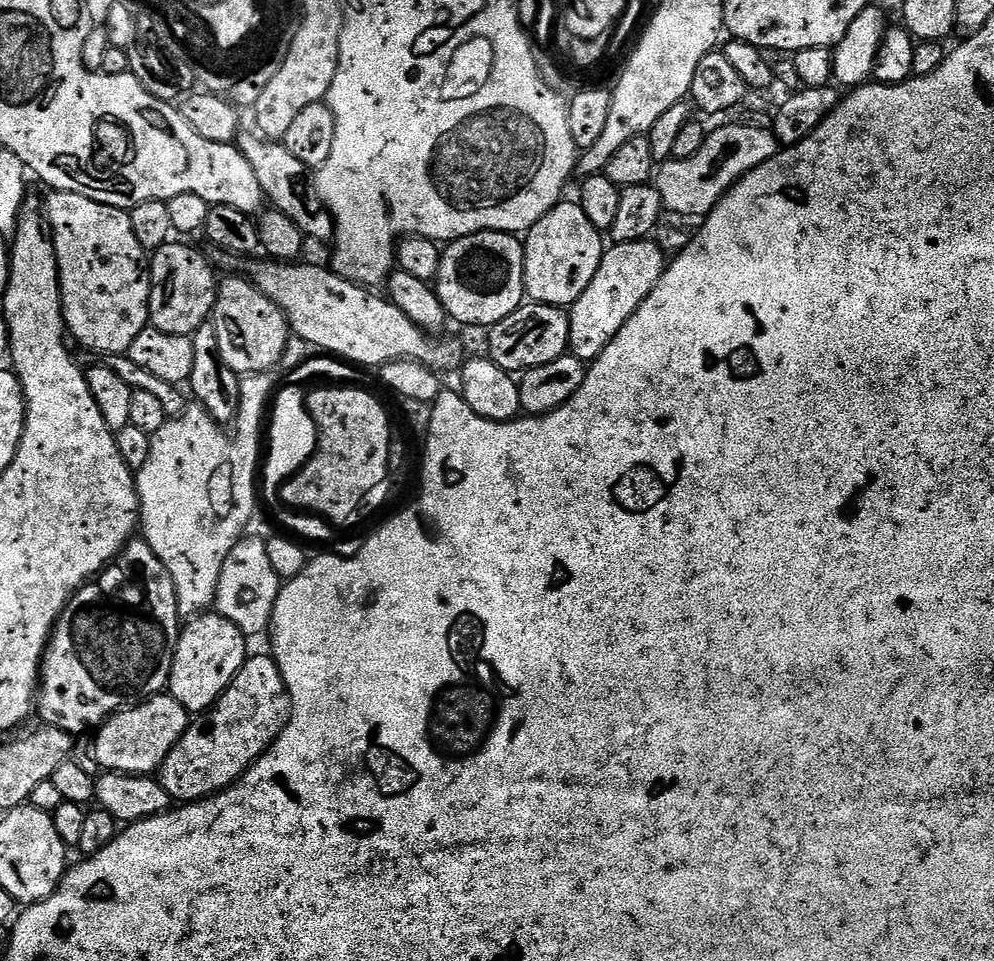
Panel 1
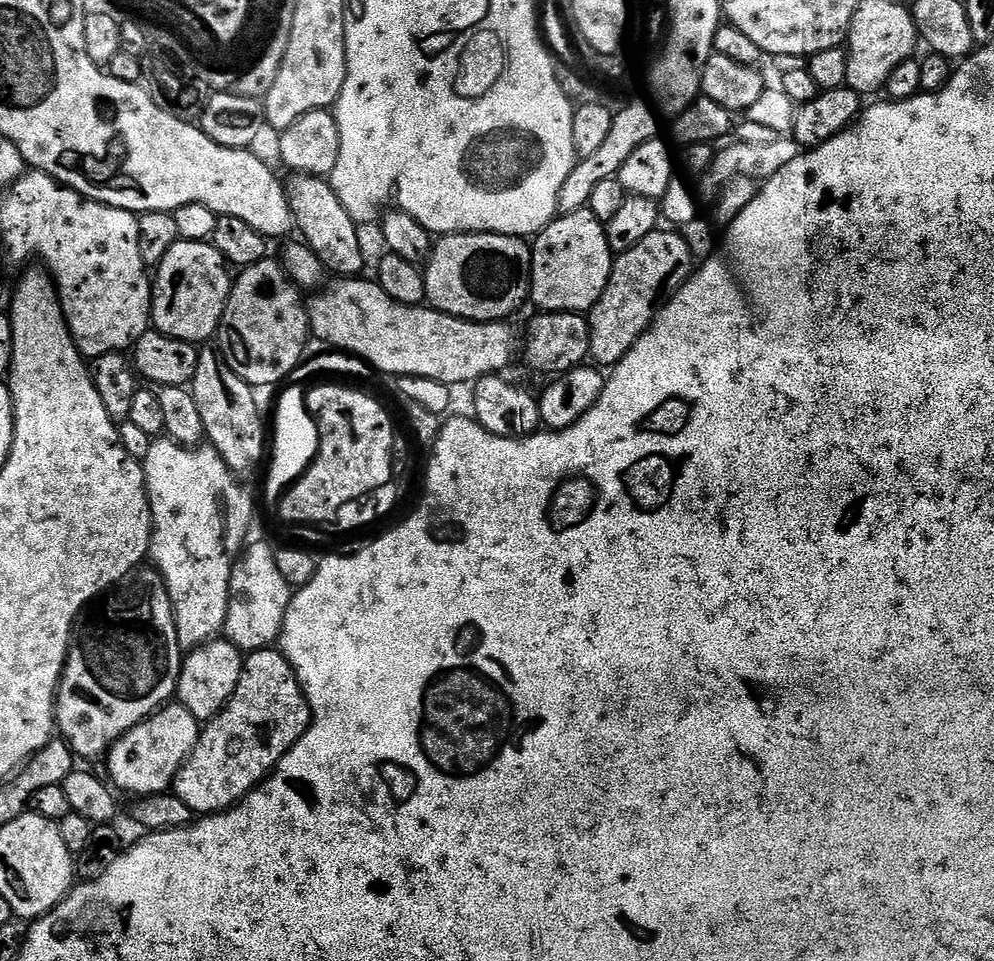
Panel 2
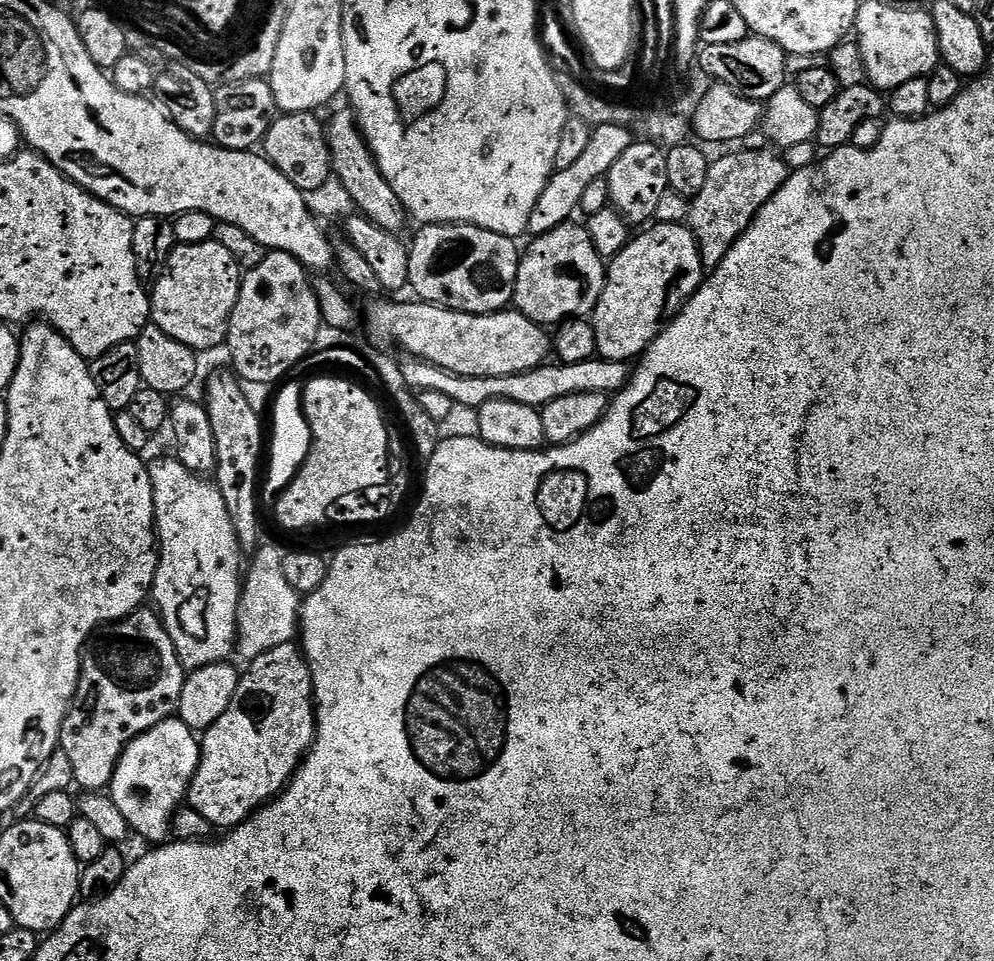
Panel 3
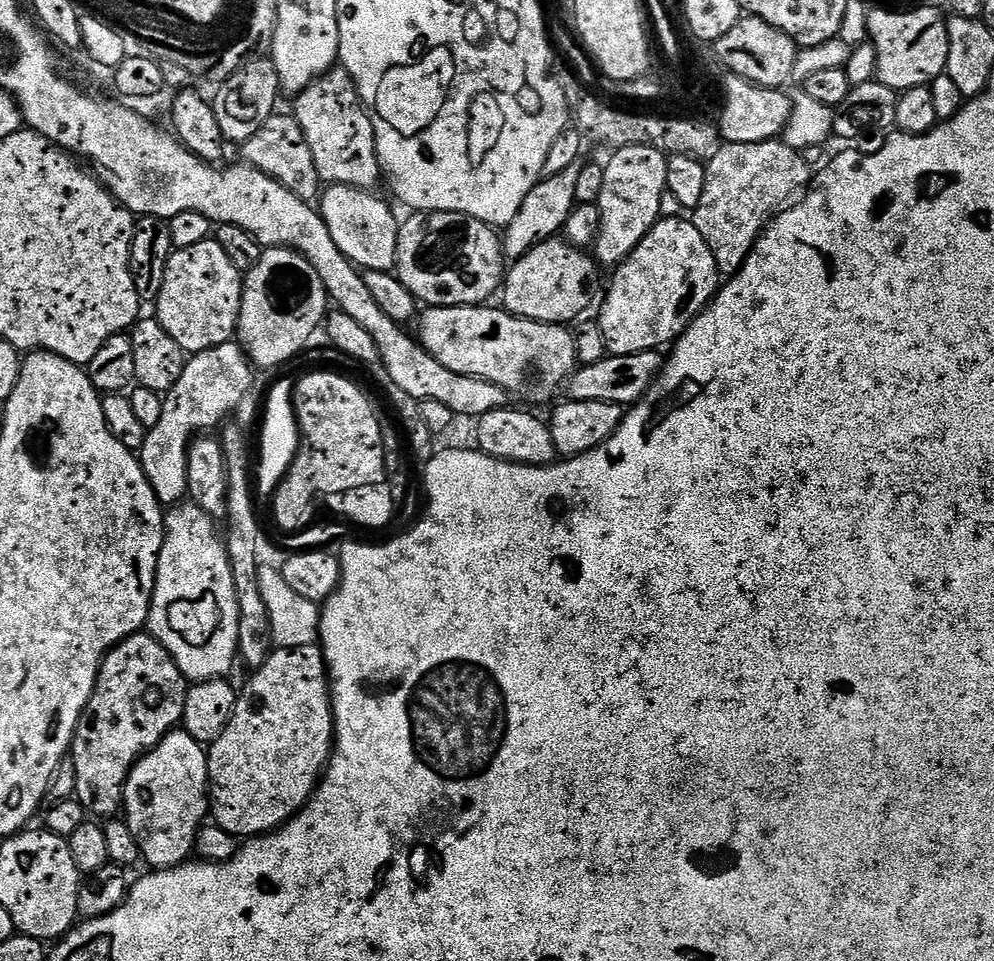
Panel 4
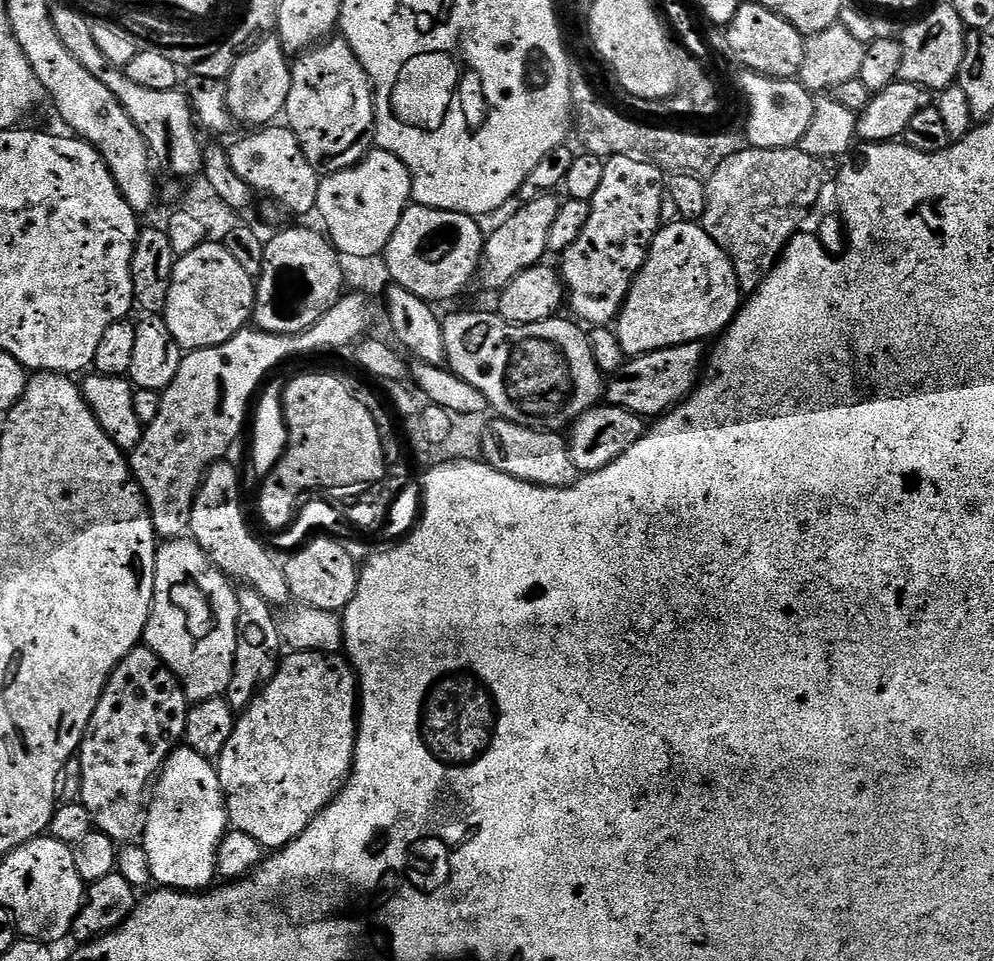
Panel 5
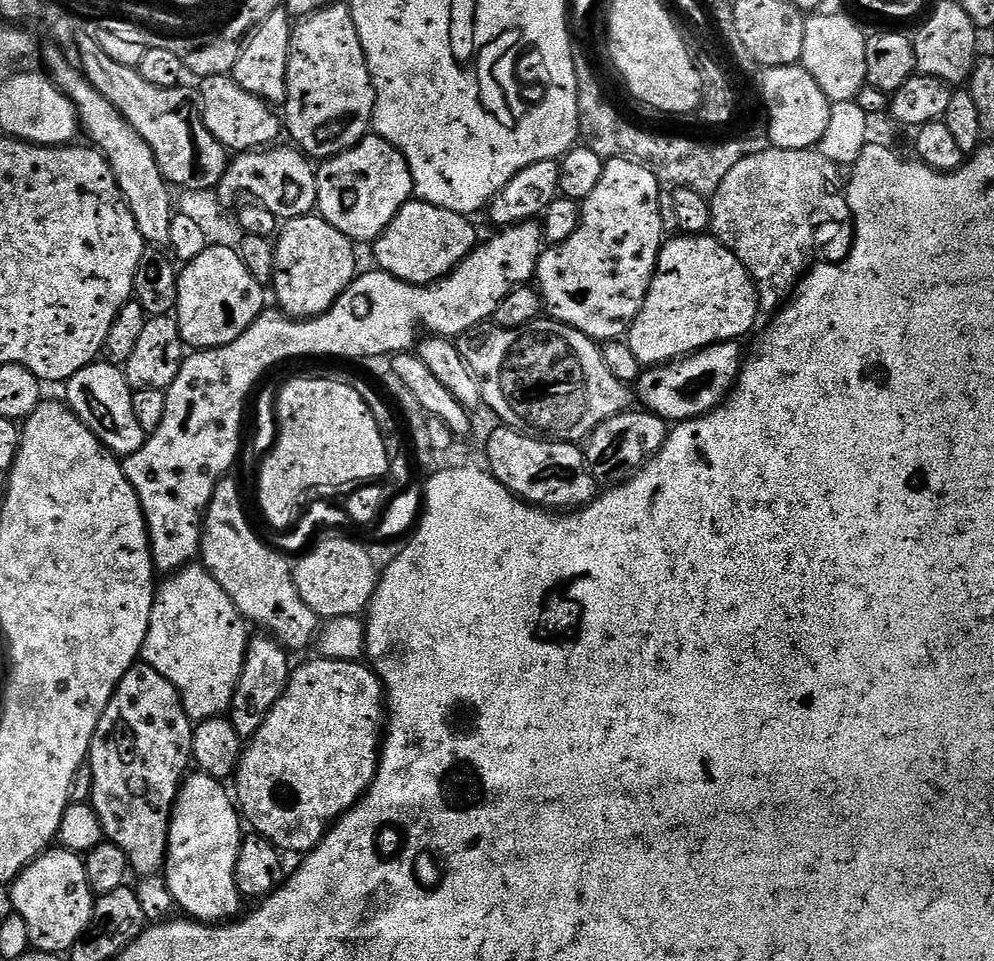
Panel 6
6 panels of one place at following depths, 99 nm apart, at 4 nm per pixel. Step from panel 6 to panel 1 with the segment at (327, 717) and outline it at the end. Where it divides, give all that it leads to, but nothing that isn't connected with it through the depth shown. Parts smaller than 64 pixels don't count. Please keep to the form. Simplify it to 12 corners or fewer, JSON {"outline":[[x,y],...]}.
{"outline":[[249,655],[160,763],[176,802],[231,788],[282,734],[288,687]]}

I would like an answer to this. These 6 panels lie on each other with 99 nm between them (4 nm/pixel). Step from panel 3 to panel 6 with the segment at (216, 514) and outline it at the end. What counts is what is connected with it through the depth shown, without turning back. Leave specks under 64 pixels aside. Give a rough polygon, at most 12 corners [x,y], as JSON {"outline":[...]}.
{"outline":[[207,568],[159,585],[142,653],[189,720],[232,707],[250,632]]}

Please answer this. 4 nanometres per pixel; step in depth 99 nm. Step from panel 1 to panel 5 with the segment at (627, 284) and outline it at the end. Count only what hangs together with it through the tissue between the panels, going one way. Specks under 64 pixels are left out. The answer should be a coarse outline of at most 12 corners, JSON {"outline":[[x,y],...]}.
{"outline":[[699,223],[652,239],[614,331],[625,357],[719,337],[742,293]]}

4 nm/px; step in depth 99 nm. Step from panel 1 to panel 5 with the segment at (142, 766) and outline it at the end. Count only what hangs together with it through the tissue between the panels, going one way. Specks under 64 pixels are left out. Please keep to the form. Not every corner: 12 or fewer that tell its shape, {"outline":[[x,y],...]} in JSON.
{"outline":[[178,746],[156,777],[142,847],[161,889],[218,876],[228,811],[215,763]]}

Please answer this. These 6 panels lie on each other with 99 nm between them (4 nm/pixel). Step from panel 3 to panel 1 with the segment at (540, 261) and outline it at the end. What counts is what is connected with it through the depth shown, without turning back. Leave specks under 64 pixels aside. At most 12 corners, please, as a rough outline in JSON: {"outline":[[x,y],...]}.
{"outline":[[579,202],[526,233],[529,301],[567,309],[606,251]]}

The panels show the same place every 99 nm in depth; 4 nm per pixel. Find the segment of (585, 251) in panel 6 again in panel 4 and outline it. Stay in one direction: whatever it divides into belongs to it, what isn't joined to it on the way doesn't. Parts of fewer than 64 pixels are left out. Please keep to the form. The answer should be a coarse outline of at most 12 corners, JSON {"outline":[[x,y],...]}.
{"outline":[[626,146],[602,168],[594,256],[619,266],[661,219],[668,156]]}

